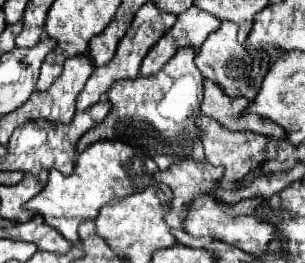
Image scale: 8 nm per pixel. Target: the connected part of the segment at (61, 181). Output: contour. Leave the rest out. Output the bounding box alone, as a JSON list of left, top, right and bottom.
[25,141,157,245]

